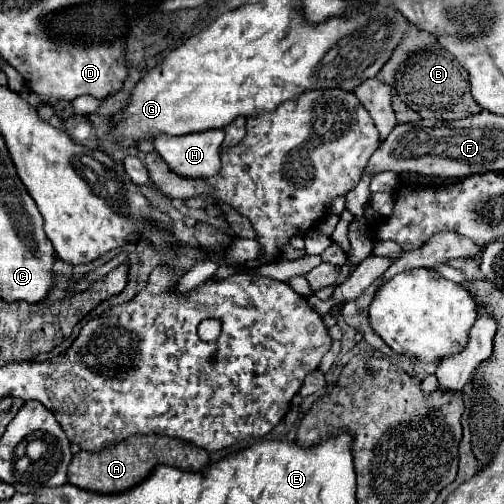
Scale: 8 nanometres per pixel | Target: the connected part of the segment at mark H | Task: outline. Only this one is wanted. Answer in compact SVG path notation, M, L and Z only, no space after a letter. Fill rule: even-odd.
M203 131L183 137L159 135L155 139L155 151L173 173L187 179L209 179L221 169L221 143L223 131Z

